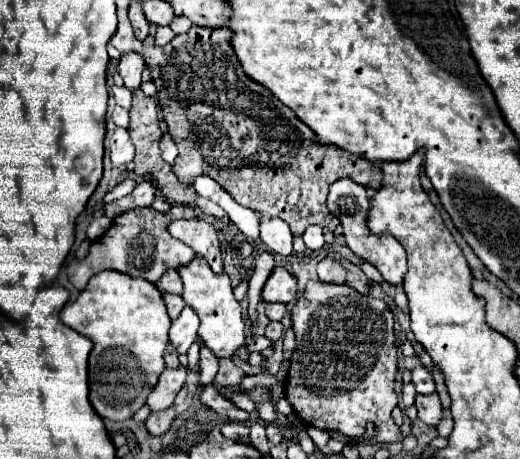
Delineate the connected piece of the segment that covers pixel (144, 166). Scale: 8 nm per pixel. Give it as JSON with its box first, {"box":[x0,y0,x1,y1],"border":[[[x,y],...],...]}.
{"box":[127,89,229,225],"border":[[[139,89],[139,93],[133,95],[131,113],[129,113],[129,115],[131,115],[131,123],[129,123],[127,131],[129,131],[129,137],[131,137],[133,145],[135,145],[135,159],[133,159],[135,171],[133,171],[133,173],[135,173],[137,177],[149,179],[149,181],[161,191],[161,195],[163,195],[167,201],[171,201],[171,203],[181,203],[181,205],[195,205],[195,209],[199,209],[203,215],[215,217],[215,219],[223,221],[225,225],[229,225],[229,215],[227,215],[217,203],[213,203],[211,199],[199,197],[199,195],[195,193],[195,189],[193,189],[191,185],[181,183],[181,181],[177,179],[177,175],[173,173],[171,165],[163,161],[161,151],[159,151],[161,129],[159,129],[159,119],[157,119],[157,101],[155,101],[153,97],[145,97],[143,91]]]}

